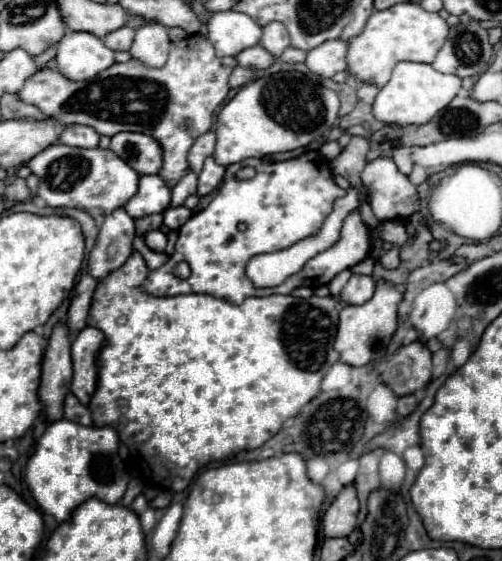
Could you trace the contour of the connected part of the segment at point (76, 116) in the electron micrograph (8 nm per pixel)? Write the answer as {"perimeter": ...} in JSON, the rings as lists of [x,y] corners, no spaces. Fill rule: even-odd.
{"perimeter":[[[197,33],[185,37],[183,41],[171,43],[169,59],[163,67],[145,67],[141,61],[131,59],[127,63],[115,63],[95,79],[87,79],[87,81],[71,81],[65,75],[61,75],[57,69],[43,67],[25,81],[25,87],[19,91],[19,95],[21,99],[25,99],[25,103],[37,105],[45,115],[55,117],[65,125],[87,125],[93,127],[99,135],[107,135],[107,137],[113,137],[115,133],[121,131],[151,135],[153,139],[157,139],[157,143],[161,143],[161,151],[165,155],[159,175],[165,179],[169,187],[173,187],[179,181],[179,177],[189,169],[187,153],[191,145],[199,135],[211,129],[217,107],[227,99],[229,93],[227,79],[235,67],[237,67],[235,57],[217,57],[209,39]]]}

